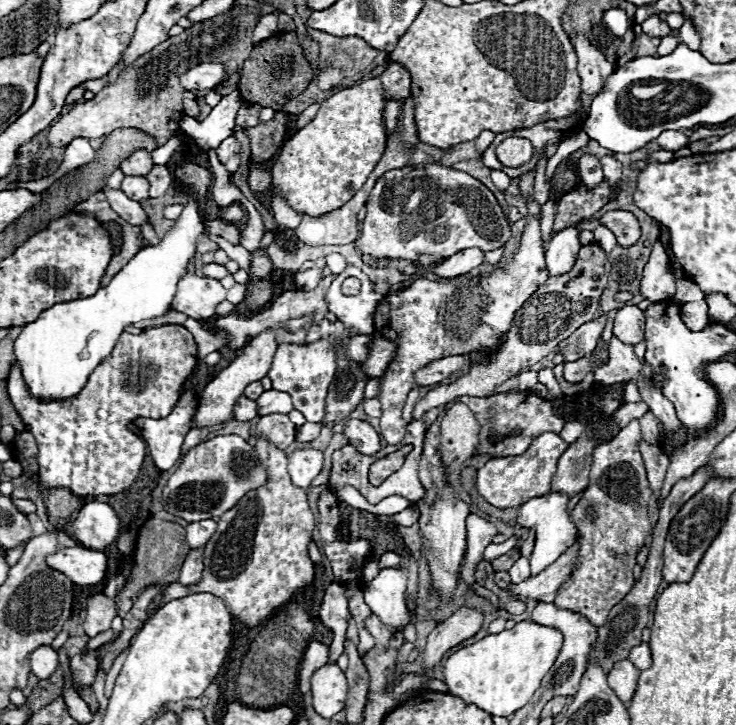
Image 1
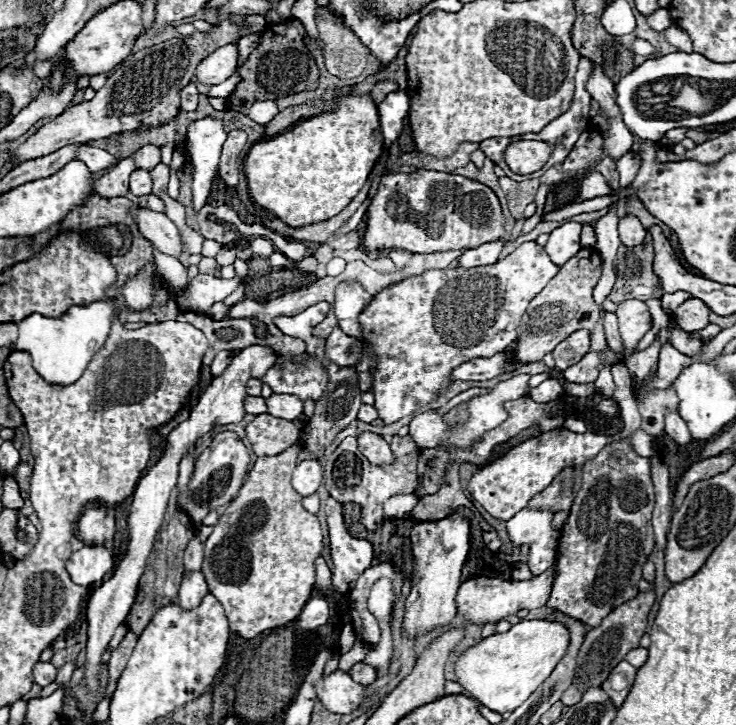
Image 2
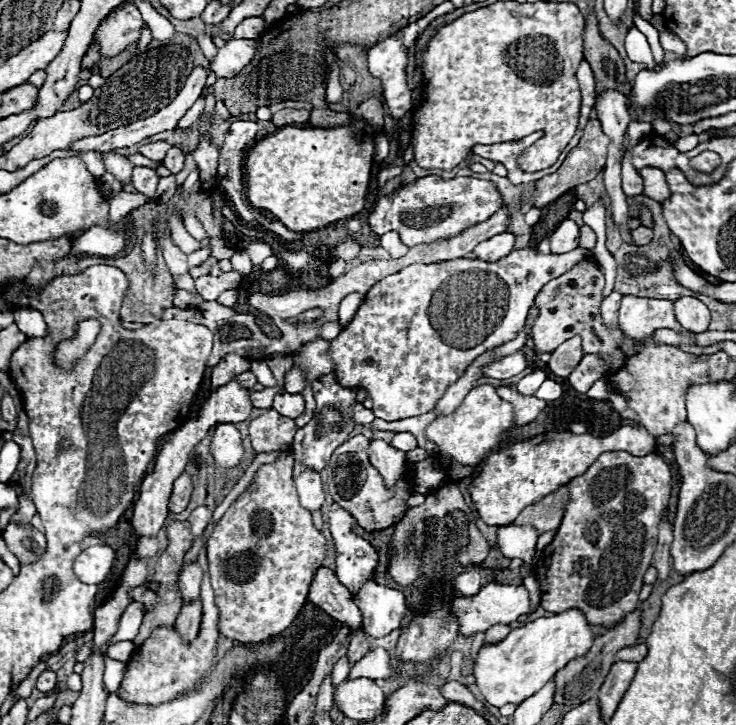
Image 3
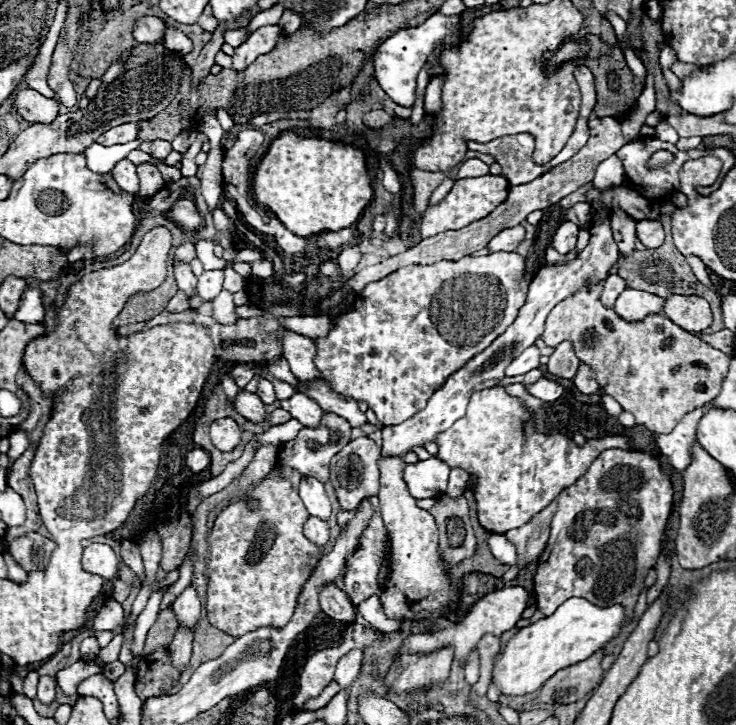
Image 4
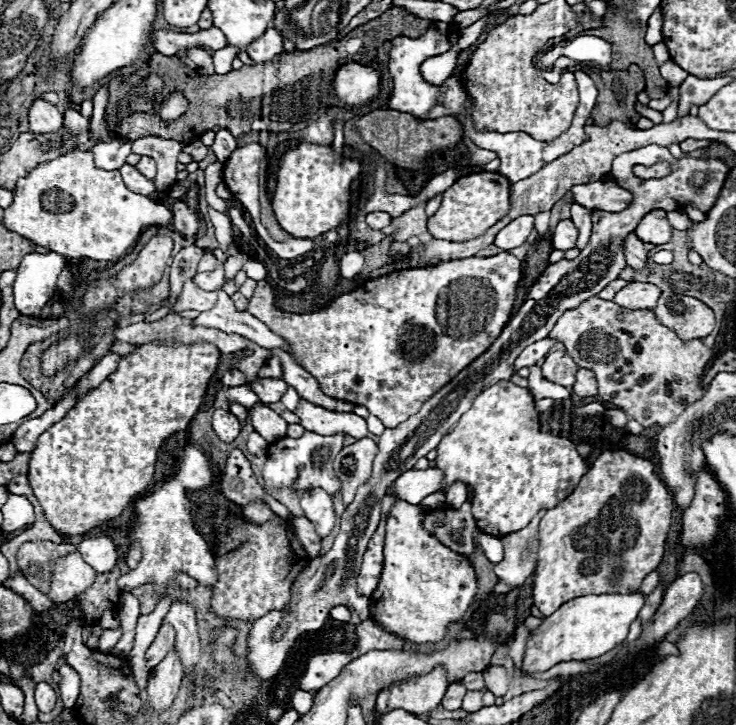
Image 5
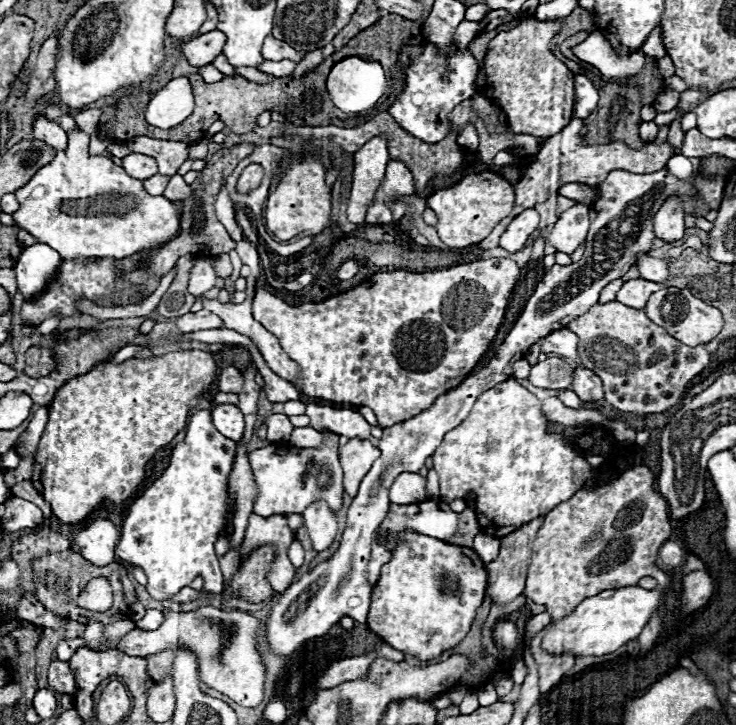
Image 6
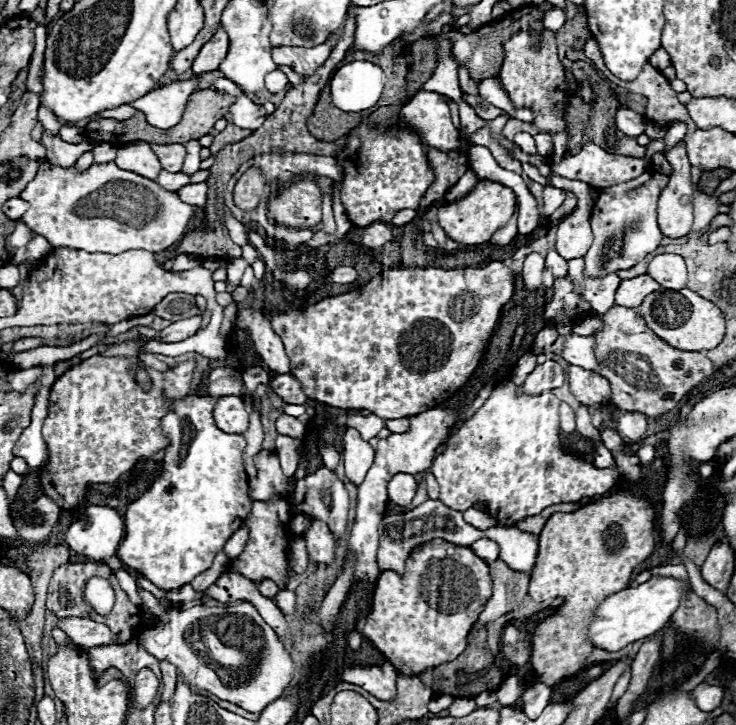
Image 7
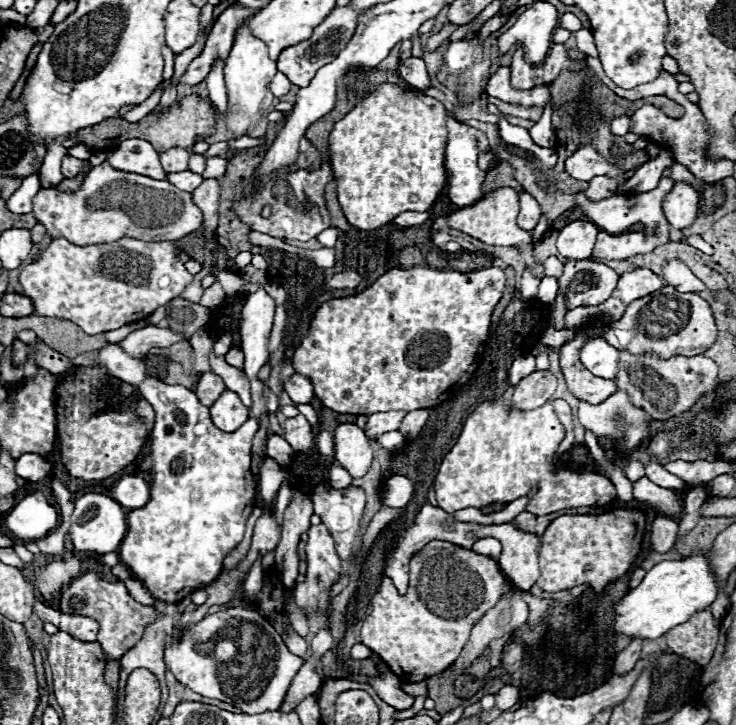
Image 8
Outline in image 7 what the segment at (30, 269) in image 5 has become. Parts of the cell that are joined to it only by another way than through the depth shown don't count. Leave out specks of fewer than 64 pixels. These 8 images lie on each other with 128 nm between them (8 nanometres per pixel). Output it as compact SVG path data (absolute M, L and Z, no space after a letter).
M40 234L32 236L32 240L28 242L28 252L26 252L26 262L30 264L30 268L38 264L38 258L42 258L42 254L50 254L50 250L52 246L46 242L44 236Z

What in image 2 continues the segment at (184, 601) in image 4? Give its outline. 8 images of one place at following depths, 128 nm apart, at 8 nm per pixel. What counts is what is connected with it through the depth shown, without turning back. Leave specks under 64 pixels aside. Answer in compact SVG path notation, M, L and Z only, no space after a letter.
M192 538L184 550L184 572L198 572L202 570L204 546L196 538Z

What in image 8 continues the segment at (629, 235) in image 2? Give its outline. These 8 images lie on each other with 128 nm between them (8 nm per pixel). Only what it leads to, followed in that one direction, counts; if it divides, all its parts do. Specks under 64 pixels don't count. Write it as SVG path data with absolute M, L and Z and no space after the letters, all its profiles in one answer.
M676 182L672 192L664 198L662 210L664 210L666 220L674 228L682 230L694 222L696 212L698 212L698 202L700 202L700 196L692 186L684 182Z

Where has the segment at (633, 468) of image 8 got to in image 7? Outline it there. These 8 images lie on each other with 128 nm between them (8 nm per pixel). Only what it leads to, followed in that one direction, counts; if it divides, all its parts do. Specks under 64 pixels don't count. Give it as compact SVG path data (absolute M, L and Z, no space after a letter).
M606 428L601 432L601 440L610 451L626 452L620 435L613 429Z

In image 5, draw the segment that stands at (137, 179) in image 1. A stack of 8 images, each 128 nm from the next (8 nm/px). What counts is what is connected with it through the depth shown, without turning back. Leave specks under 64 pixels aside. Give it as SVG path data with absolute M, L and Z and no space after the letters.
M142 156L140 158L140 162L134 166L140 174L146 174L146 178L154 178L154 174L156 174L156 162L152 160L152 158L148 158L148 156Z

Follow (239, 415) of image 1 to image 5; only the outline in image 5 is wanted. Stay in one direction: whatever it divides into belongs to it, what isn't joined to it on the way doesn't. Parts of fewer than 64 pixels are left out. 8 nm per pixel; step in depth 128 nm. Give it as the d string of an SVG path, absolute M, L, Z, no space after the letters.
M267 378L254 382L254 392L260 396L260 402L268 404L268 402L280 402L282 394L286 394L288 386L282 379Z

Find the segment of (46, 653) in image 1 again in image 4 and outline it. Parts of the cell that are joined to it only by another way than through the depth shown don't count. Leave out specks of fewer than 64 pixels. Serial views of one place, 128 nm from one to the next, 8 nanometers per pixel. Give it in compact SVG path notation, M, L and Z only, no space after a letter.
M40 676L40 684L38 684L38 700L42 704L52 704L56 698L56 686L54 686L54 678L50 676Z

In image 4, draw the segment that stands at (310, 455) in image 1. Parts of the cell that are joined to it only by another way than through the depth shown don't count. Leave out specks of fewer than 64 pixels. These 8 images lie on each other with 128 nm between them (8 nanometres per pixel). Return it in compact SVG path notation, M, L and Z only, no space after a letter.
M302 478L300 486L298 486L298 494L308 510L310 516L316 516L320 520L328 520L330 518L330 500L326 496L326 490L324 490L324 484L318 482L316 478Z

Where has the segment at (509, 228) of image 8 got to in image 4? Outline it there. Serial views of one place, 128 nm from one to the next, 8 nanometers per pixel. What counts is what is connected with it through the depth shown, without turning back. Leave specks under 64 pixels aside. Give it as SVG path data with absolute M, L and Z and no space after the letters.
M488 174L488 176L456 180L452 190L448 192L448 196L438 206L426 208L422 222L420 222L420 234L422 234L422 238L430 238L440 232L460 230L462 226L468 226L470 222L486 218L492 210L496 210L506 200L506 196L508 196L508 182L502 176Z

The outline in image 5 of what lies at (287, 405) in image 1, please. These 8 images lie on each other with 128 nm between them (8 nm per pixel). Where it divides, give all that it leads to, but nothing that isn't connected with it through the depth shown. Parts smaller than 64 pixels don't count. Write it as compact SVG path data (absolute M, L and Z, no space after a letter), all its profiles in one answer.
M302 400L294 414L300 416L300 424L308 432L316 432L316 434L340 434L342 432L356 440L366 438L368 434L366 420L362 416L356 416L354 412L334 412L334 410Z

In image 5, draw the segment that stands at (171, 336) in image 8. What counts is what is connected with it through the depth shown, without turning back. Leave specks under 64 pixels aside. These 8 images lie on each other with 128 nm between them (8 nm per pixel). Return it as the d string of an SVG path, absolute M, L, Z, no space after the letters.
M218 290L218 304L202 312L198 318L192 320L192 326L204 326L204 328L216 328L226 334L240 334L252 342L256 342L262 348L284 348L290 352L286 342L278 338L278 334L270 332L264 322L254 318L248 312L238 312L234 308L233 301L224 290Z

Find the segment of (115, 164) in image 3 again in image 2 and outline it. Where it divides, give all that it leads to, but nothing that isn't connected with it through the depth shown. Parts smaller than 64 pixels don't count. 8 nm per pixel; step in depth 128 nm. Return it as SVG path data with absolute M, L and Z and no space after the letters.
M82 146L78 150L78 160L82 160L90 172L100 172L116 164L116 156L108 154L106 150L94 148L94 146Z

